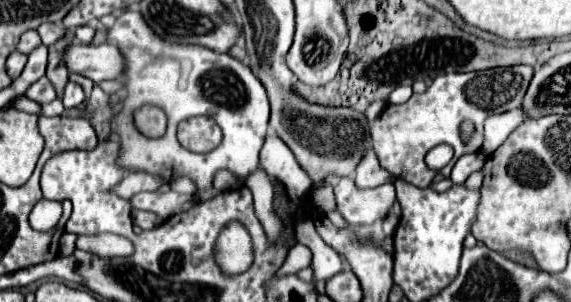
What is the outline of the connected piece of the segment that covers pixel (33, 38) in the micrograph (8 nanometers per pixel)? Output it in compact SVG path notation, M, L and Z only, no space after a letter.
M31 30L31 32L25 32L17 44L17 50L23 52L23 54L29 54L35 46L41 46L41 38L37 34L37 30Z

